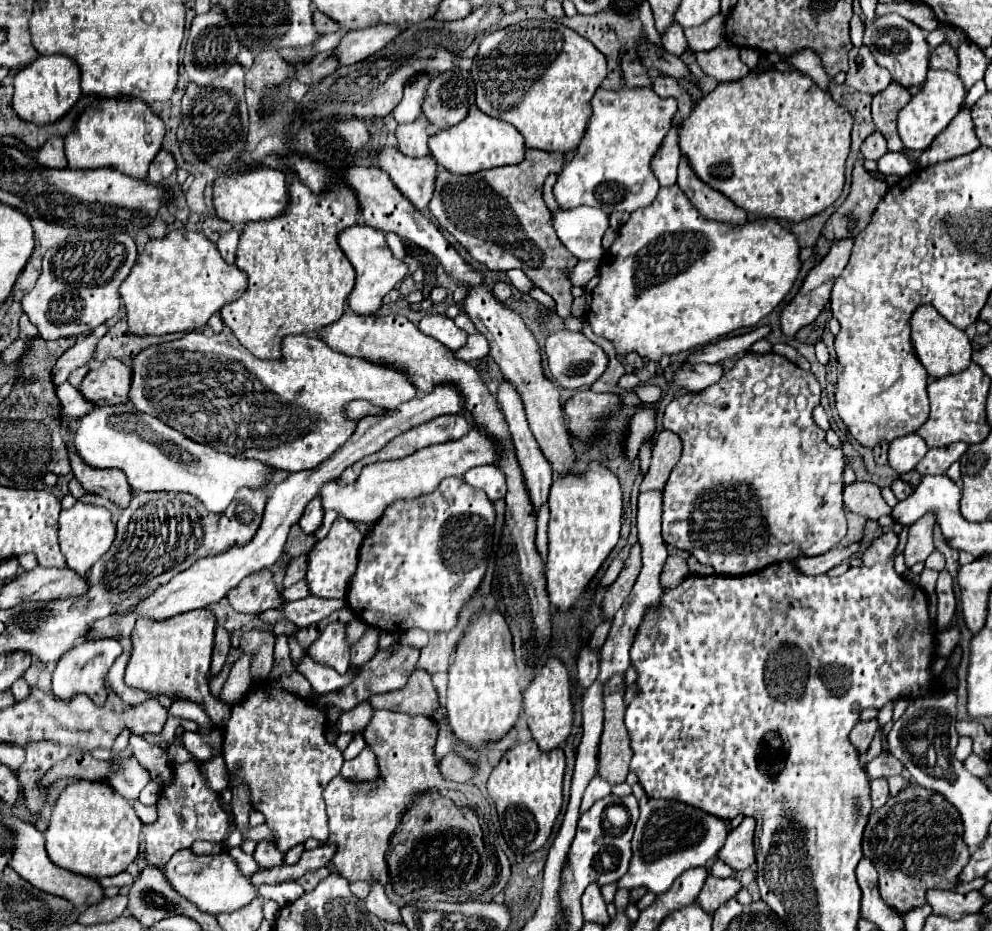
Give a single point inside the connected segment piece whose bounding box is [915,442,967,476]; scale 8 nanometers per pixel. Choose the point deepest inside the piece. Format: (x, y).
(938, 460)

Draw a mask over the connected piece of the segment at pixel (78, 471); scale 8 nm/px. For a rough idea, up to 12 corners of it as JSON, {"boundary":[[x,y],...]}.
{"boundary":[[67,416],[59,426],[67,438],[73,474],[87,492],[129,506],[131,492],[117,468],[89,466],[75,450]]}

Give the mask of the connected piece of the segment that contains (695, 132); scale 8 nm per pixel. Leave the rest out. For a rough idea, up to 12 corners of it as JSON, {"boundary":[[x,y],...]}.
{"boundary":[[799,70],[717,84],[697,176],[801,222],[841,196],[853,114]]}

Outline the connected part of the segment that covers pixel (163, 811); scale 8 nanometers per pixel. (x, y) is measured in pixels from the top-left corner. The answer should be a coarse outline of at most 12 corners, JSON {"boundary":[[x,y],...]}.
{"boundary":[[197,760],[173,766],[157,822],[147,860],[165,866],[195,840],[221,844],[229,814]]}

